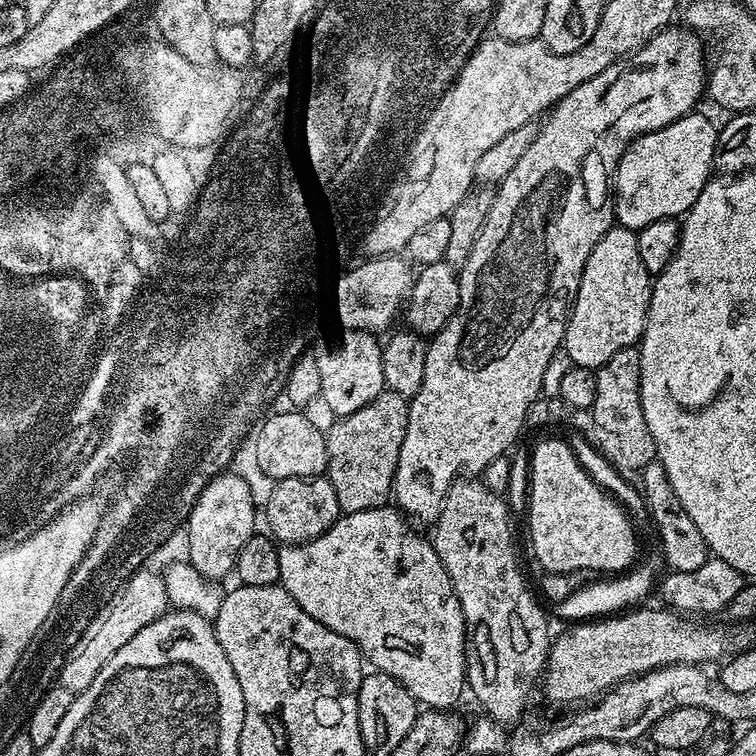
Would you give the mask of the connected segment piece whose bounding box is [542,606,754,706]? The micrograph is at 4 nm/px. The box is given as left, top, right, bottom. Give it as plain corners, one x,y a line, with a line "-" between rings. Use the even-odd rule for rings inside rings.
646,606
637,607
635,610
625,611
623,614
613,614
607,615
603,618
590,619
587,622
577,623
569,632
564,632
560,637
553,639
551,641
550,647
548,649
548,662
546,665
546,671
542,676
542,691
543,695
553,700
556,704
578,704
574,706
580,706
584,703
583,700
590,700
586,702
595,701
597,698
603,697
605,693
611,691
621,680
628,680
635,676
640,676
644,672
654,671
656,668
662,667
672,667
673,665
695,665
695,666
707,666
711,660
720,660
719,662
727,661
729,658
735,656
740,652
747,652
749,648
753,647
754,640
752,636
747,632
747,627
744,626
724,626
728,628
703,628
700,624
691,624
691,619
685,618
683,615
677,614
672,610
665,610
663,607
660,608
644,608

